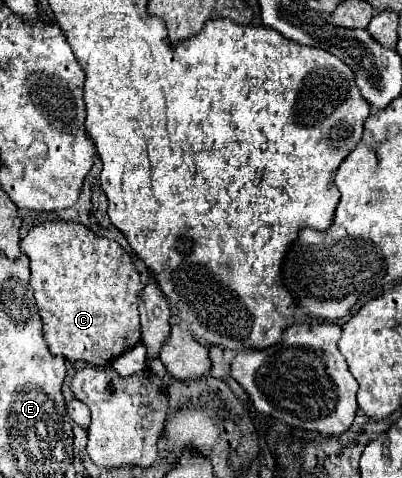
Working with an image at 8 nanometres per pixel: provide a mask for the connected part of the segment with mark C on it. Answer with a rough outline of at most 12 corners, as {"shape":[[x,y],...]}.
{"shape":[[44,222],[20,240],[52,354],[104,368],[140,342],[120,244]]}

